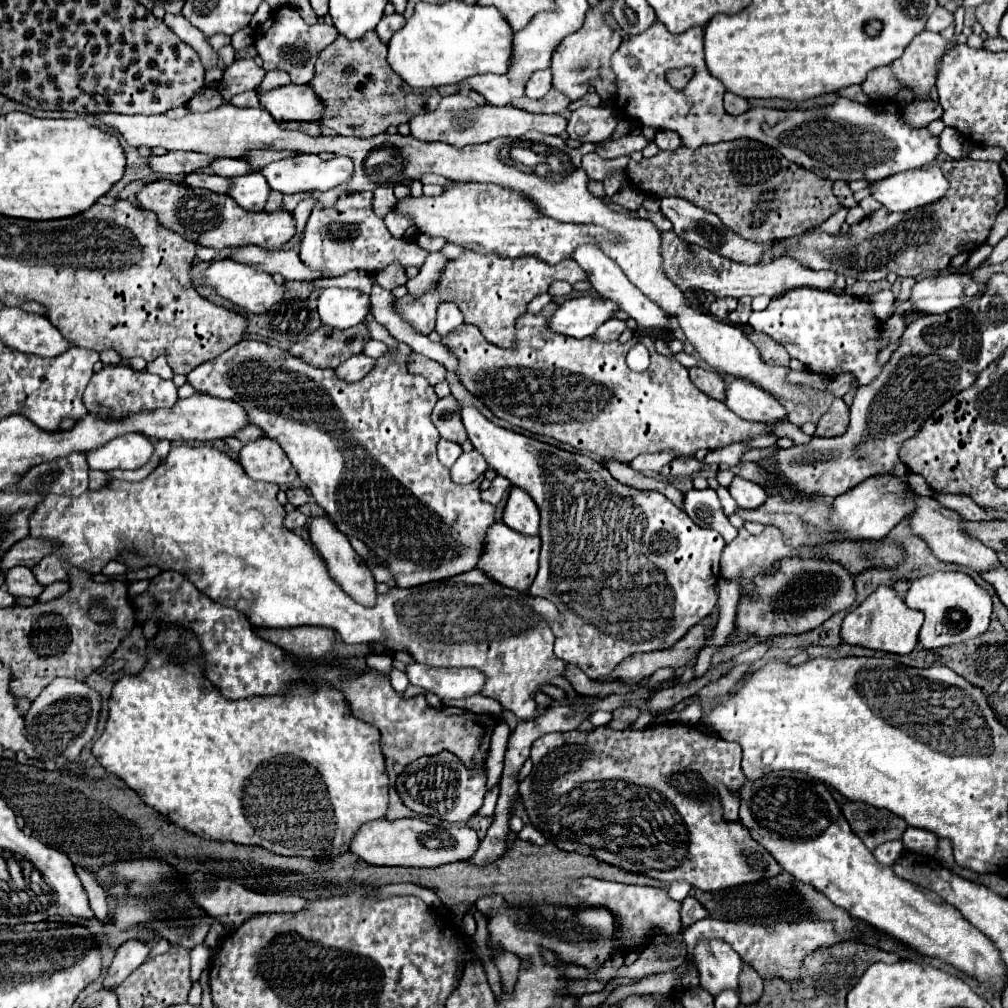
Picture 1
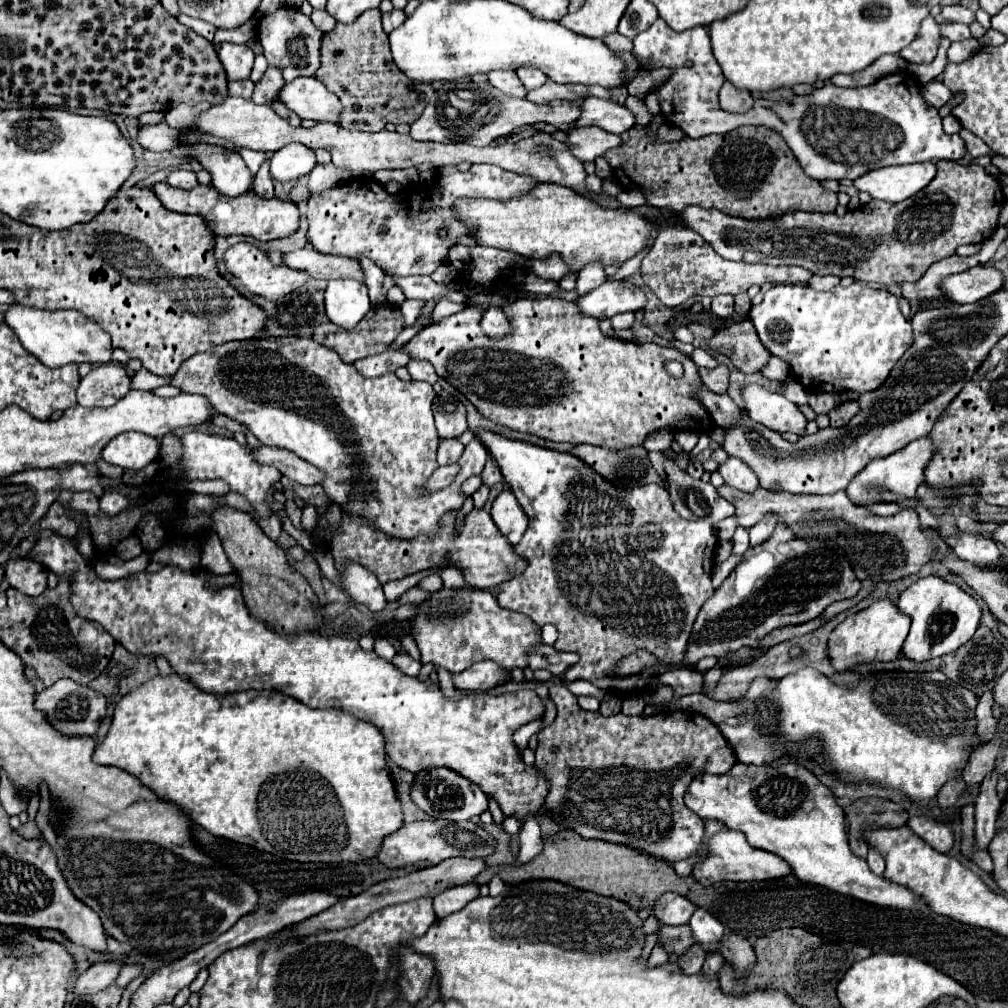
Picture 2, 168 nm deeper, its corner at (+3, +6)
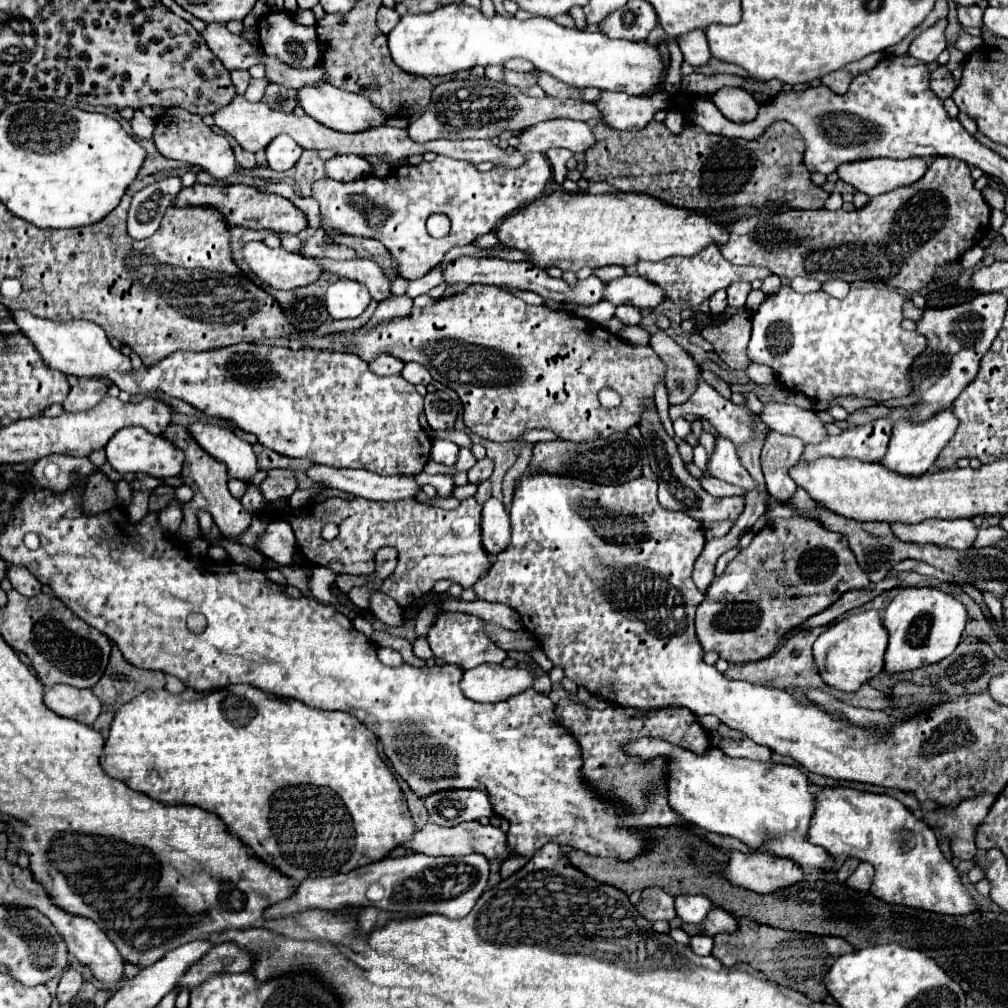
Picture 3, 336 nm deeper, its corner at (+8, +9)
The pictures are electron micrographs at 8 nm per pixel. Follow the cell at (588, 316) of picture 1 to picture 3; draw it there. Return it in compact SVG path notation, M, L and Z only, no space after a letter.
M624 275L604 285L604 301L612 305L636 305L638 309L654 309L666 297L650 281L638 275Z

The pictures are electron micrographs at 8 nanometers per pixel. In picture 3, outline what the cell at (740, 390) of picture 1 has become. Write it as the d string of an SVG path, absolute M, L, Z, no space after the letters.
M766 403L758 415L768 429L782 435L794 435L804 443L816 443L826 437L824 423L816 417L814 411L804 411L788 403Z

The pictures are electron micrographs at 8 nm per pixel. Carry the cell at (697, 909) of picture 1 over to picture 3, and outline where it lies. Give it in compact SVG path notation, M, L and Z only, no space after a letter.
M650 887L650 889L644 889L642 891L642 899L638 903L638 911L642 917L646 917L650 923L658 921L658 919L664 919L664 921L670 921L676 917L676 911L674 911L674 897L664 893L664 891L658 891L656 887Z

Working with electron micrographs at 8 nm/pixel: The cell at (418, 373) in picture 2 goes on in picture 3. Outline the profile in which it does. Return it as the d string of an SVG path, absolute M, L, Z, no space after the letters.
M406 363L404 369L402 369L402 377L404 377L408 383L412 383L412 385L416 385L416 383L428 385L428 383L432 381L428 369L426 369L424 365L420 365L420 363Z

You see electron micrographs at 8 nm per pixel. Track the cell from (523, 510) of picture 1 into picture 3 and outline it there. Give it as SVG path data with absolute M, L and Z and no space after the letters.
M490 497L482 507L482 541L488 553L498 555L504 551L504 545L510 543L512 523L508 509L496 497Z

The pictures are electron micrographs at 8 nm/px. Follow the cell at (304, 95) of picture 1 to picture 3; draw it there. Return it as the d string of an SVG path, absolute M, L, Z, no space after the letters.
M330 83L306 85L298 89L298 103L306 111L306 115L316 119L318 123L336 131L344 131L344 133L356 133L360 129L368 129L370 125L382 125L386 121L386 117L378 109L374 109L364 97L358 97L356 93L340 91L332 87Z

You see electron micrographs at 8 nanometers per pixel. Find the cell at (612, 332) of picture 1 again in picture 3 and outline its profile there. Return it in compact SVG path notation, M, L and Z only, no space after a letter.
M620 305L620 307L616 307L614 317L620 319L624 325L638 325L640 323L640 309L630 307L630 305Z

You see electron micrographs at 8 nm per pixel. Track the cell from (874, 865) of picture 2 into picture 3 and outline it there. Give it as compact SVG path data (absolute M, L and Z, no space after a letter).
M860 863L858 869L848 877L848 885L854 887L854 889L860 889L860 891L868 891L870 889L870 883L872 883L872 877L874 877L874 867L870 863Z

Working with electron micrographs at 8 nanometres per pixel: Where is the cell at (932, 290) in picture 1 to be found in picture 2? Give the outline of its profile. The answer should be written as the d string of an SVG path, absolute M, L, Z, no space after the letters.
M975 266L943 280L941 288L957 304L971 304L991 296L1003 286L1003 274L993 266Z

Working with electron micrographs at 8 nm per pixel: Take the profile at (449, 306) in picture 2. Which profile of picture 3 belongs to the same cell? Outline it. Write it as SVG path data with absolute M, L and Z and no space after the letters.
M508 289L508 291L512 295L516 295L516 297L520 297L526 303L534 303L534 305L542 305L544 303L544 299L538 293L534 293L534 291L522 291L522 289Z

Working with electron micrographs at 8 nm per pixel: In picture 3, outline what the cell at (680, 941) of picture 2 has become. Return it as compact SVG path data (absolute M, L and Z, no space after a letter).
M716 909L708 915L708 921L704 921L704 925L688 925L688 923L682 923L682 929L694 937L694 935L708 935L708 937L716 937L720 933L728 933L728 935L734 935L736 929L738 929L738 921L730 915L730 913L724 913L722 909Z

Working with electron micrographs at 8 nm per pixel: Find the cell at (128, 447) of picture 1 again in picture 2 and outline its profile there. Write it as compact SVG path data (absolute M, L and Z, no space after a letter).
M125 432L115 436L101 454L109 464L141 470L159 458L159 440L141 432Z

